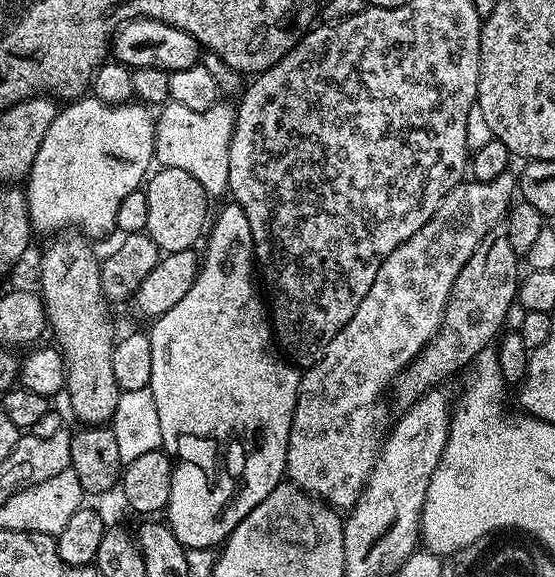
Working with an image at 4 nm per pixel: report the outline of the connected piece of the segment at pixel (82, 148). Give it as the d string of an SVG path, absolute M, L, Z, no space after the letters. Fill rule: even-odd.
M93 97L67 102L59 110L40 141L40 153L24 183L30 226L35 232L77 229L95 237L115 230L120 201L143 186L155 162L156 119L150 111L138 101L101 103Z

